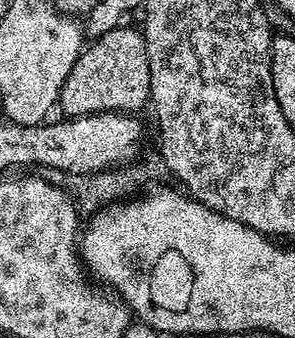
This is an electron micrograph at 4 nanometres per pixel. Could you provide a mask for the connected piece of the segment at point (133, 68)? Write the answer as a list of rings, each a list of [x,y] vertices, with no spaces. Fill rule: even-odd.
[[[120,24],[115,27],[115,29],[105,32],[105,36],[94,39],[84,49],[83,53],[80,54],[77,64],[73,64],[73,72],[69,72],[69,76],[65,80],[65,84],[61,88],[59,93],[59,104],[58,109],[60,111],[64,110],[64,115],[70,116],[72,118],[80,118],[82,114],[129,114],[132,116],[138,115],[140,112],[139,109],[142,106],[146,107],[151,100],[151,89],[149,88],[149,52],[145,48],[145,40],[143,39],[142,29],[136,28],[135,30],[128,24]]]

